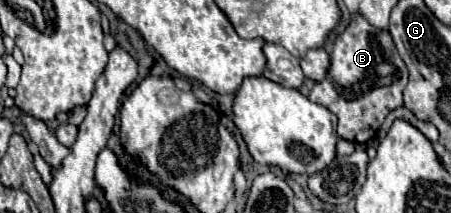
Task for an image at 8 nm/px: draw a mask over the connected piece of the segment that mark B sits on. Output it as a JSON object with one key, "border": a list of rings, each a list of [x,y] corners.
{"border":[[[351,17],[347,29],[335,37],[329,75],[315,83],[309,99],[337,115],[337,133],[351,143],[371,141],[385,117],[403,105],[407,67],[387,31],[373,27],[365,17]]]}

